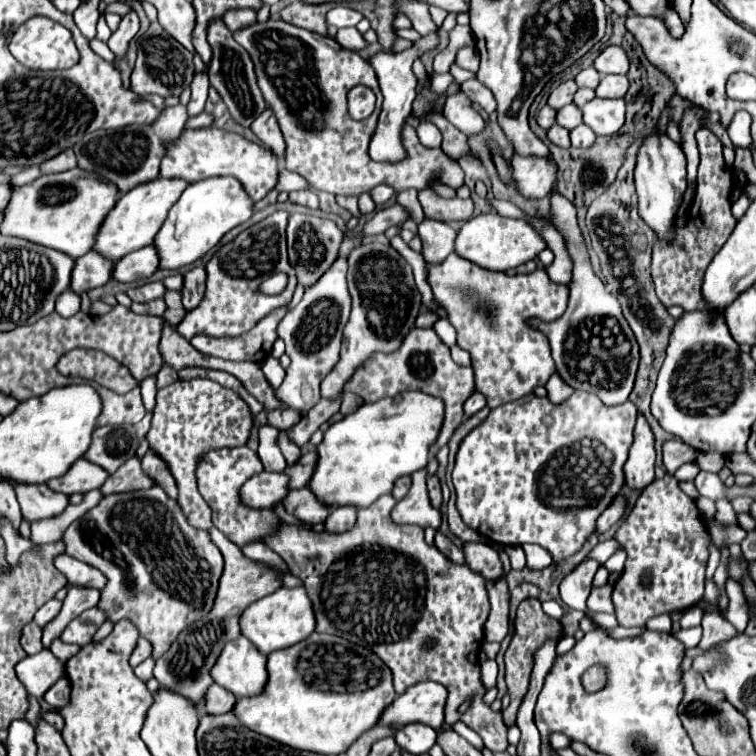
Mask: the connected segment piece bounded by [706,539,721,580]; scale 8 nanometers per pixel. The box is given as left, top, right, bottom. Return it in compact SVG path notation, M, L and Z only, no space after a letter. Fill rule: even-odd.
M709 539L709 559L706 567L706 580L711 579L720 564L721 554L717 549L715 549L715 545L713 545L713 541Z

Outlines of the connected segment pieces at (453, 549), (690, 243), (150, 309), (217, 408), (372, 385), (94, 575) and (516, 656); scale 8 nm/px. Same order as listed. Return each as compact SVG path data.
M441 531L435 533L435 545L437 545L437 549L439 549L441 553L445 553L451 561L455 561L455 563L465 563L463 551L461 551L449 537L445 537Z
M699 129L695 133L695 139L701 153L701 163L697 172L693 219L689 219L687 227L677 229L675 241L655 243L653 263L651 263L655 293L661 299L661 303L665 307L681 305L685 311L705 309L705 303L701 303L701 281L705 269L709 267L709 261L713 261L717 251L723 247L723 243L729 239L737 223L735 217L731 215L731 203L729 203L729 195L733 189L733 173L727 169L723 161L721 153L723 145L709 129Z
M155 299L155 301L149 301L149 303L135 303L133 309L141 311L141 313L147 313L147 315L163 317L163 313L165 313L165 301L163 299Z
M207 379L175 381L163 389L157 389L157 403L153 409L151 429L147 433L149 449L159 455L173 473L179 489L177 503L187 517L187 523L195 529L211 529L211 509L197 491L195 467L201 453L215 447L245 445L253 429L253 413L247 403L231 389Z
M411 329L405 337L401 349L397 353L377 353L377 357L371 357L365 361L361 371L353 375L353 381L345 387L345 391L351 391L365 399L365 403L379 401L381 397L395 397L403 391L423 391L431 393L433 397L441 397L445 401L445 425L441 429L441 437L437 439L437 445L433 445L433 455L447 445L453 431L461 425L465 413L463 403L469 399L469 395L475 391L473 383L473 369L457 365L451 355L449 347L437 337L433 329Z
M61 553L55 557L55 567L69 579L69 585L103 589L107 583L107 577L99 569L95 569L75 557L69 557L67 553Z
M525 599L519 609L517 609L517 617L515 617L515 635L511 639L509 649L505 651L505 679L507 679L507 687L509 687L509 697L511 697L511 705L503 711L503 721L507 727L515 725L515 713L517 713L517 705L521 705L521 697L525 695L525 689L529 687L529 669L533 665L533 649L537 649L537 645L541 645L541 641L545 641L545 637L555 637L561 639L563 637L563 629L561 623L549 615L543 613L541 603L537 599Z

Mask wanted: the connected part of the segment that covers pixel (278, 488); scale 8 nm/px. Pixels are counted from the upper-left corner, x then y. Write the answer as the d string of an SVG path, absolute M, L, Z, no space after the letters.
M259 473L257 477L251 477L241 491L241 499L245 505L263 509L273 507L275 503L281 503L283 497L289 493L289 477L285 473Z

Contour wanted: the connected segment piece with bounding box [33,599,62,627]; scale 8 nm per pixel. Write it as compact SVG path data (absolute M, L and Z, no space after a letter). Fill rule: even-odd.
M51 599L47 601L47 603L45 603L43 607L41 607L39 611L37 611L37 613L35 613L33 620L40 627L45 627L45 625L47 625L49 621L53 621L53 619L55 619L55 617L59 615L59 611L61 611L61 607L62 607L61 601L57 599Z

